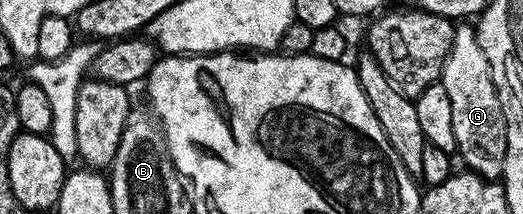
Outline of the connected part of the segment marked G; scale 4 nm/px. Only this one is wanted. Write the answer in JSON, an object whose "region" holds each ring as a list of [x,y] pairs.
{"region":[[[456,26],[453,45],[443,63],[441,82],[449,92],[453,105],[453,137],[455,151],[465,157],[467,170],[484,179],[502,180],[503,162],[507,156],[507,126],[501,101],[497,97],[491,66],[485,57],[485,49],[479,44],[479,32],[474,26]]]}

